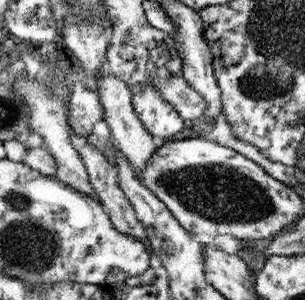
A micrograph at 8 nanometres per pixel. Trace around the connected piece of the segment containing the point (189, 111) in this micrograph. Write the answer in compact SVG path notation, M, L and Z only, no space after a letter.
M184 76L158 78L155 87L187 123L190 124L204 114L207 102Z

